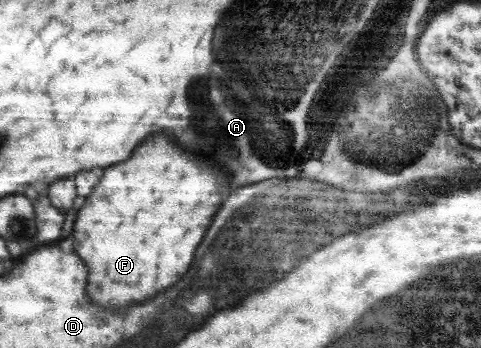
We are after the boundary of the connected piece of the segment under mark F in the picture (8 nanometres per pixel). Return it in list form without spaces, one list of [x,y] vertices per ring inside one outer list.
[[[164,135],[148,137],[148,141],[140,145],[140,155],[132,153],[130,161],[108,167],[74,225],[76,251],[84,261],[88,261],[88,269],[92,269],[92,281],[88,287],[92,289],[92,301],[96,301],[100,309],[124,311],[138,301],[152,299],[156,293],[180,281],[182,275],[188,273],[194,261],[194,251],[202,243],[226,191],[228,179],[224,173],[196,161]]]

